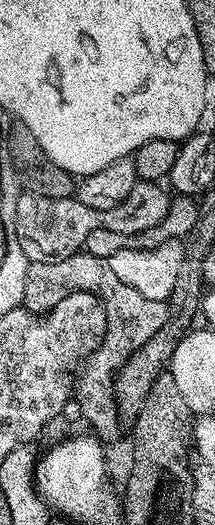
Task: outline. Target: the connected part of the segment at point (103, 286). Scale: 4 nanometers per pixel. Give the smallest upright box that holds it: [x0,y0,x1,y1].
[21,250,167,442]

